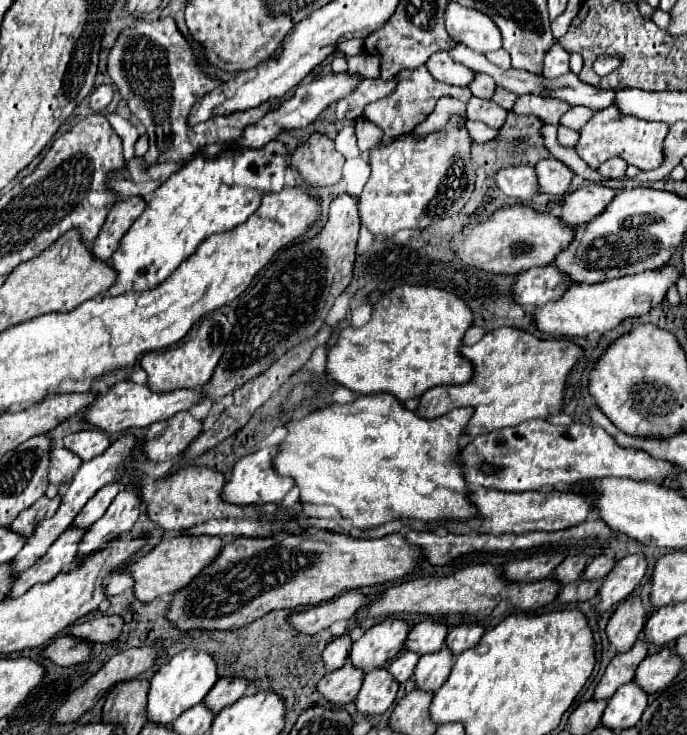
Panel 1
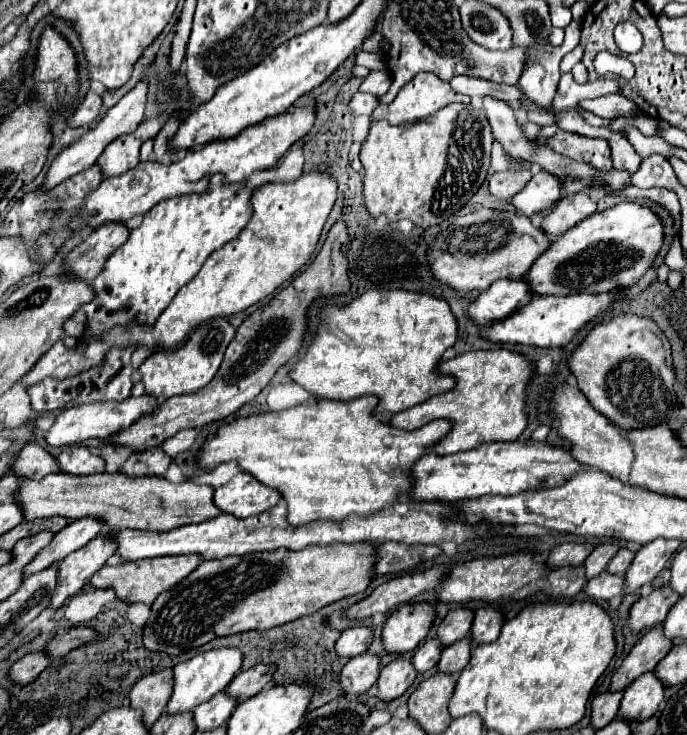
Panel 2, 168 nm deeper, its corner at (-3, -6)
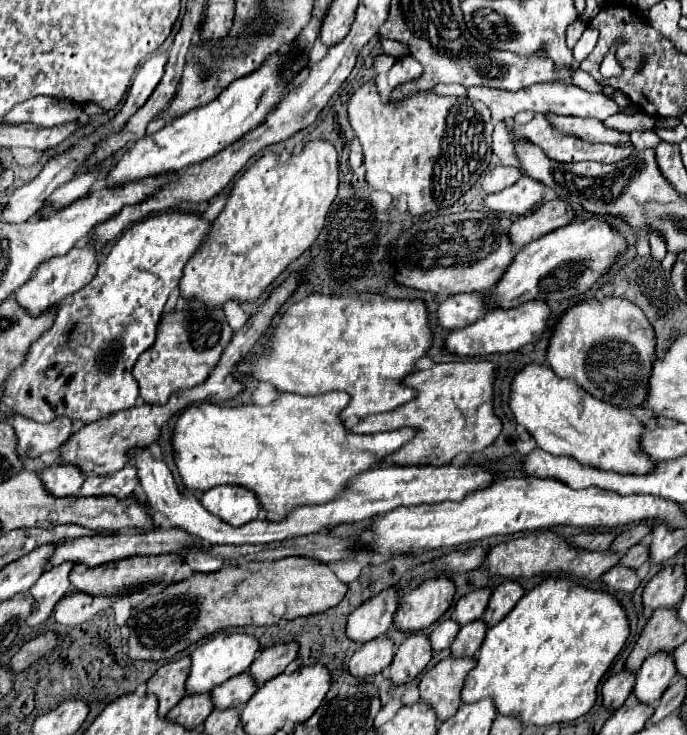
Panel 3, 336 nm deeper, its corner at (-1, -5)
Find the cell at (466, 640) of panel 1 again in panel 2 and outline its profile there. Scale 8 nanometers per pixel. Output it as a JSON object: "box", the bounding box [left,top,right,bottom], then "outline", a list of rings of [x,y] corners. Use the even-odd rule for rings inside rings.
{"box":[469,606,505,646],"outline":[[[493,606],[479,608],[475,612],[473,628],[469,632],[469,636],[473,638],[473,646],[483,642],[493,642],[499,636],[503,622],[505,622],[505,614],[501,610],[493,610]]]}

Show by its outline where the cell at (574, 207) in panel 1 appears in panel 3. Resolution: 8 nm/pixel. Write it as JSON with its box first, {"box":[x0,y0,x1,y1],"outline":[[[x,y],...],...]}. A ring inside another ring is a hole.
{"box":[509,199,575,249],"outline":[[[561,199],[547,201],[541,207],[537,207],[535,211],[515,219],[513,225],[509,227],[509,235],[511,235],[513,245],[517,249],[521,249],[529,241],[535,241],[535,239],[567,225],[571,219],[575,219],[575,211],[569,201],[561,201]]]}

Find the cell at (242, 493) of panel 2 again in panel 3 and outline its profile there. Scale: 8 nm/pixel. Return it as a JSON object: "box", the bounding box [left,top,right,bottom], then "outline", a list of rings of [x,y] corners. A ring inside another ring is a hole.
{"box":[201,485,261,527],"outline":[[[239,485],[213,487],[205,491],[205,495],[201,497],[201,503],[207,505],[211,513],[215,513],[217,517],[221,517],[233,527],[239,527],[247,521],[257,519],[257,513],[261,511],[257,495],[251,489],[239,487]]]}

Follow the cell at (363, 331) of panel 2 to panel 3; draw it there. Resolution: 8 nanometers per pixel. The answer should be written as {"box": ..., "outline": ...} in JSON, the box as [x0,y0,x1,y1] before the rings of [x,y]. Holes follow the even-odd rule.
{"box":[239,293,433,425],"outline":[[[311,293],[299,303],[293,303],[281,323],[275,327],[273,341],[263,357],[253,357],[239,365],[241,373],[255,375],[259,381],[275,385],[279,391],[297,395],[321,395],[329,391],[347,391],[351,403],[341,413],[345,425],[355,425],[367,415],[393,411],[399,405],[417,397],[415,389],[403,385],[403,379],[415,369],[415,363],[431,349],[433,331],[429,325],[427,305],[419,299],[385,299],[379,293],[359,293],[353,297]]]}

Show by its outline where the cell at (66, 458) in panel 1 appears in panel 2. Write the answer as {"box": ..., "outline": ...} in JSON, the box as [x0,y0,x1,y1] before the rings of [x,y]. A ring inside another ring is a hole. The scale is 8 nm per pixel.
{"box":[9,444,57,480],"outline":[[[25,444],[25,448],[21,448],[21,454],[17,454],[17,458],[13,460],[9,472],[29,480],[41,480],[55,470],[57,470],[57,462],[49,452],[45,452],[37,444]]]}

